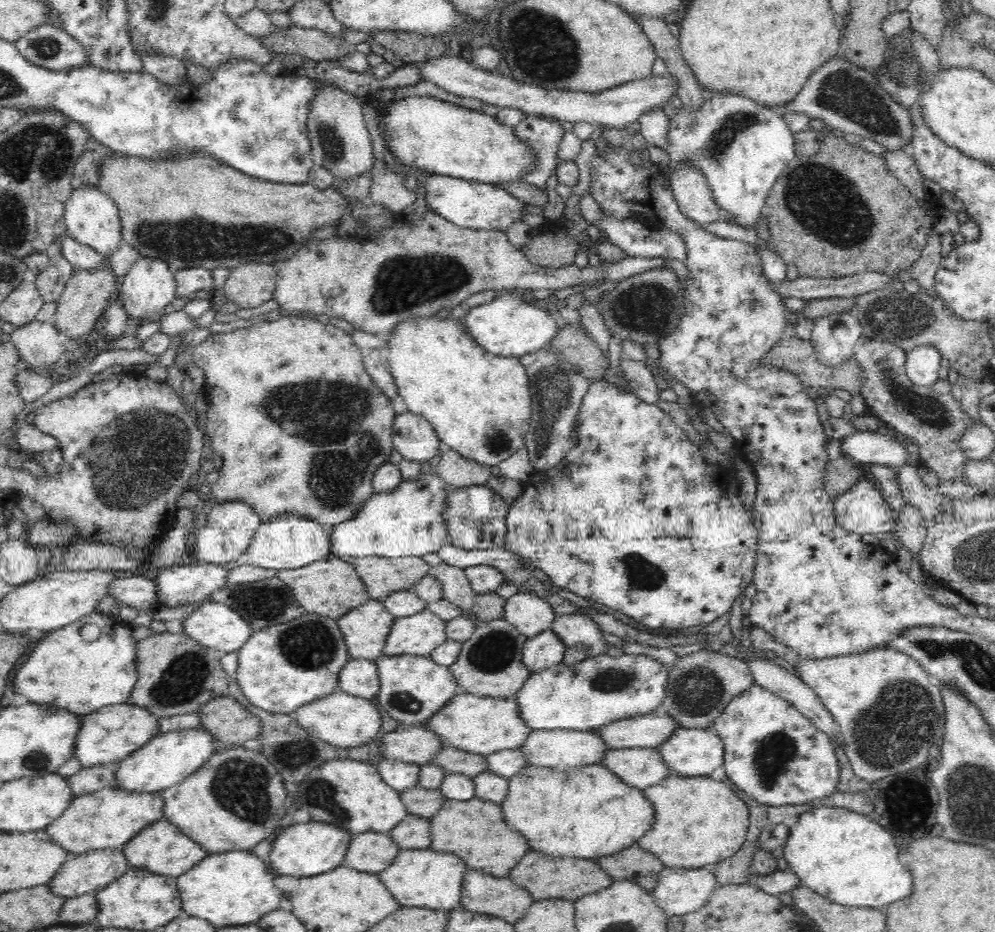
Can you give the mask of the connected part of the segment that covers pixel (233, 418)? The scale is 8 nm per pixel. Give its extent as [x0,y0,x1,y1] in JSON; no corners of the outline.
[193,313,398,529]

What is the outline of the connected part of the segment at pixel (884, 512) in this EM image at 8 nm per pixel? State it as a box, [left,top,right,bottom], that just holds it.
[836,479,899,537]

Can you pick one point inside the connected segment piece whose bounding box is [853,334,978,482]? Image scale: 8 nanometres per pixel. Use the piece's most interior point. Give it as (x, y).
(937, 422)

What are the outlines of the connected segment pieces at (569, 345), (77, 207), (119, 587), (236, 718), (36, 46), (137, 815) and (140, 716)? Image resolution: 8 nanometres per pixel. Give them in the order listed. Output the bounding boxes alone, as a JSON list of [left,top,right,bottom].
[[552,324,608,379],[65,186,123,258],[110,576,160,611],[200,697,264,746],[16,23,86,70],[45,783,165,855],[75,702,162,767]]

